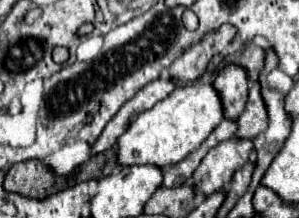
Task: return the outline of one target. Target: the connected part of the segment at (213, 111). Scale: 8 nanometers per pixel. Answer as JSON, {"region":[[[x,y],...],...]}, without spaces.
{"region":[[[212,84],[178,86],[168,98],[142,112],[116,142],[116,158],[122,166],[154,164],[158,168],[174,166],[194,152],[208,134],[222,122],[222,102]]]}

